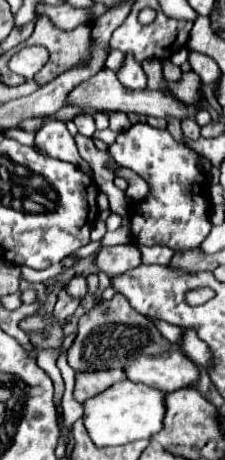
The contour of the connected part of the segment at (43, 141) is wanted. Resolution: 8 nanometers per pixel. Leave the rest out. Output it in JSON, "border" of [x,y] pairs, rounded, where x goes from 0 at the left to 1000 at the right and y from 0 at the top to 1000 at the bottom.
{"border":[[[213,265],[204,274],[187,274],[187,283],[160,291],[160,313],[204,326],[231,343],[320,352],[373,374],[400,370],[400,361],[356,343],[329,296],[311,296],[284,265]]]}

